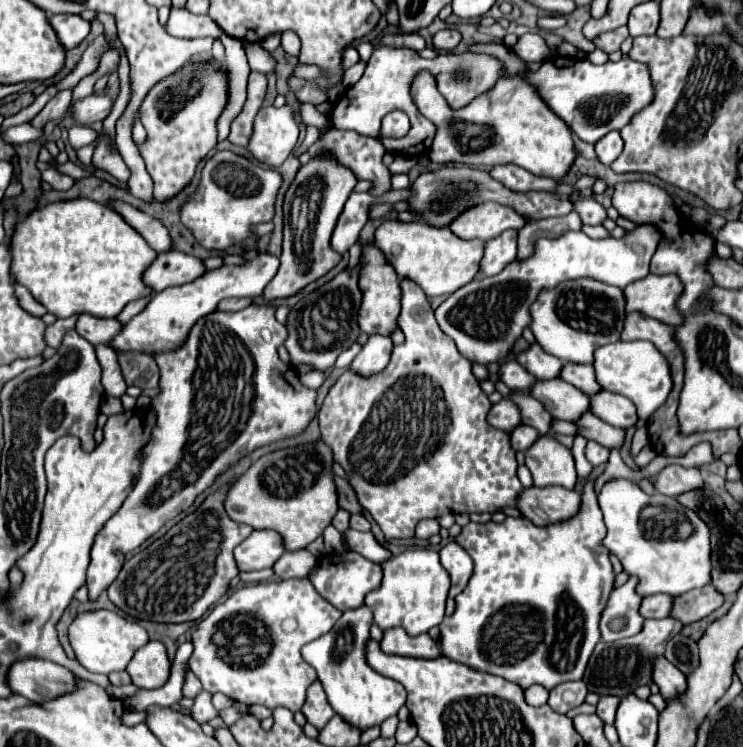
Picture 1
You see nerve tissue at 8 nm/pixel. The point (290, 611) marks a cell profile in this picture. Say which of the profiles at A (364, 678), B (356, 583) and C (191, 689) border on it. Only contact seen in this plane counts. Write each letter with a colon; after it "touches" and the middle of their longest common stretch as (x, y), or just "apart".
A: touches (313, 641)
B: touches (324, 597)
C: touches (196, 677)

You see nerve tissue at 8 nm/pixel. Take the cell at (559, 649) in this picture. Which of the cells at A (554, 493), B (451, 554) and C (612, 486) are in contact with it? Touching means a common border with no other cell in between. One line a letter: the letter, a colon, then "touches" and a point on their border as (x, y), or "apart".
A: touches (555, 521)
B: touches (472, 561)
C: touches (604, 525)

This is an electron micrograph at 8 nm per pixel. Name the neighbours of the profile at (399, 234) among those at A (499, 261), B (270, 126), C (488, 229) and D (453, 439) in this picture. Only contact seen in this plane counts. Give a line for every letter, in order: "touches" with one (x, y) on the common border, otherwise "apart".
A: touches (481, 259)
B: apart
C: touches (462, 237)
D: touches (418, 285)

